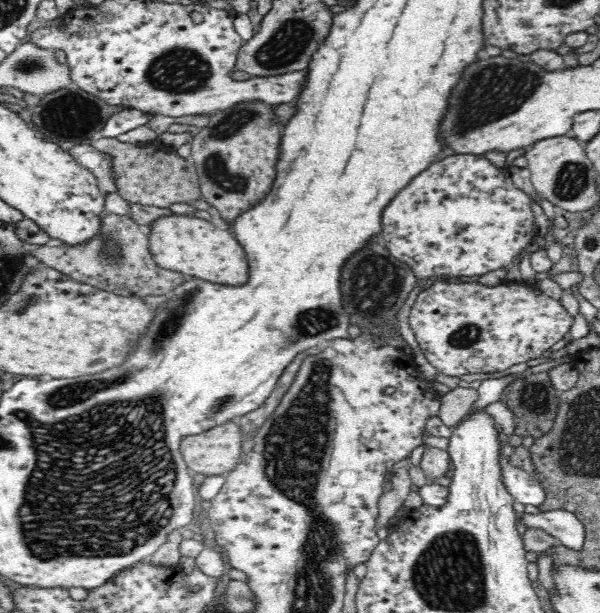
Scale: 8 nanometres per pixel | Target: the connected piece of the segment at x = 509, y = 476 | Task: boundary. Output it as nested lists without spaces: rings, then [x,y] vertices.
[[[506,459],[502,463],[502,483],[506,485],[506,489],[514,500],[520,504],[532,504],[538,507],[546,498],[544,488],[535,476],[509,465]]]

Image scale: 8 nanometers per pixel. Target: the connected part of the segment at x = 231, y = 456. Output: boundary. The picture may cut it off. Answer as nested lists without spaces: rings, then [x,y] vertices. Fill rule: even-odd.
[[[233,420],[182,440],[182,454],[193,473],[224,475],[242,461],[242,429]]]

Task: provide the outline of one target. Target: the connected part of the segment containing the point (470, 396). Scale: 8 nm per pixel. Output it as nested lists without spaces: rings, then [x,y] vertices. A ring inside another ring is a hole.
[[[457,387],[440,398],[438,417],[449,428],[454,428],[470,412],[478,400],[477,390]]]

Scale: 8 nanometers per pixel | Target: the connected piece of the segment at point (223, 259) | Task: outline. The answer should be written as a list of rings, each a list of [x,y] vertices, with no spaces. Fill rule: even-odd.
[[[171,212],[151,222],[149,251],[159,267],[178,271],[218,284],[244,284],[248,280],[248,262],[242,245],[234,236],[202,218]]]

